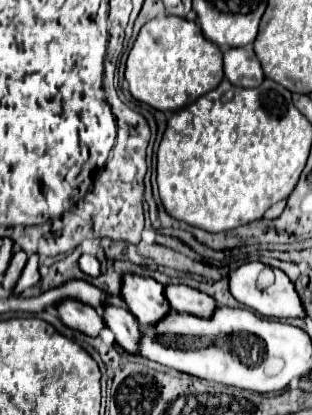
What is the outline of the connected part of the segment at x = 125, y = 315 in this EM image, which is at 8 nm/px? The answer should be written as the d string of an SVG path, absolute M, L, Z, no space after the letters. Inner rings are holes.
M109 305L105 307L105 325L113 331L115 341L131 355L139 355L137 343L141 339L141 327L135 319L135 315L127 307L117 307Z

